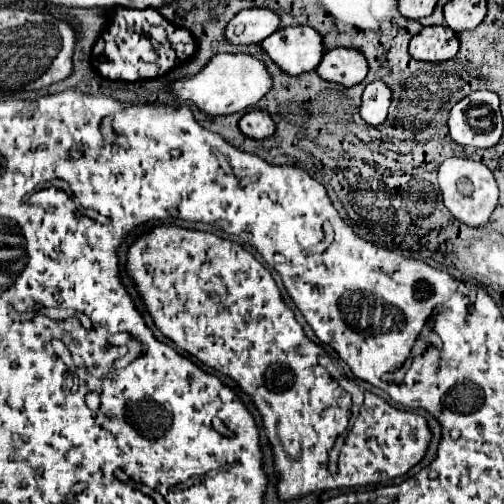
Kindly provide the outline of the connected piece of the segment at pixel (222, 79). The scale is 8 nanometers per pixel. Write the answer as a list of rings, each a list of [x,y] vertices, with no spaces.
[[[214,55],[196,75],[172,81],[168,91],[174,99],[192,101],[206,115],[232,115],[244,111],[258,103],[270,89],[272,79],[264,67],[264,63],[250,55]]]

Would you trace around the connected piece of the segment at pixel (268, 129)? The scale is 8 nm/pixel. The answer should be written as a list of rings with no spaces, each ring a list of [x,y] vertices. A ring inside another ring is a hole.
[[[252,109],[248,111],[240,123],[238,123],[242,135],[250,137],[250,139],[266,139],[274,133],[274,121],[270,119],[270,115],[266,111],[258,111],[258,109]]]

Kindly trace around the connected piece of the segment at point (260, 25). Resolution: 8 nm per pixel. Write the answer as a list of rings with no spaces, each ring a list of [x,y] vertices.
[[[244,9],[226,27],[226,39],[232,45],[262,43],[280,27],[280,19],[268,9]]]

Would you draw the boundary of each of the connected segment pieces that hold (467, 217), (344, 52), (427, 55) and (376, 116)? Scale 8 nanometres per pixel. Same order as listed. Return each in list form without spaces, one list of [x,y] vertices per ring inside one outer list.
[[[460,157],[446,159],[438,169],[438,185],[444,197],[444,205],[460,223],[470,227],[480,227],[488,223],[498,203],[498,185],[494,181],[492,171],[486,165],[470,159],[460,159]]]
[[[338,47],[324,53],[320,65],[316,67],[316,73],[326,81],[352,87],[366,77],[368,63],[356,49]]]
[[[424,27],[410,39],[410,57],[418,61],[448,61],[458,53],[458,35],[446,27]]]
[[[382,81],[368,83],[364,89],[364,95],[362,95],[360,117],[368,125],[384,123],[384,119],[388,115],[388,107],[390,107],[390,97],[392,97],[392,91]]]

